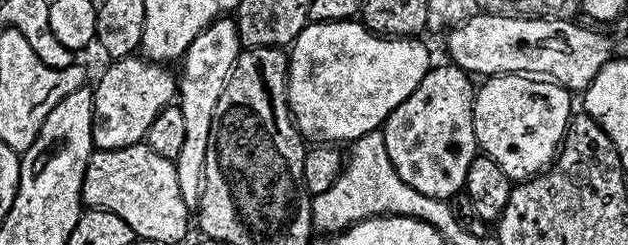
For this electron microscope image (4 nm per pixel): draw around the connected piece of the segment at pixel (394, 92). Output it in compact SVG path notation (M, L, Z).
M357 19L315 21L306 25L288 50L289 112L302 138L313 143L352 143L373 129L381 129L391 111L419 87L431 68L429 49L419 42L417 39L380 37Z

